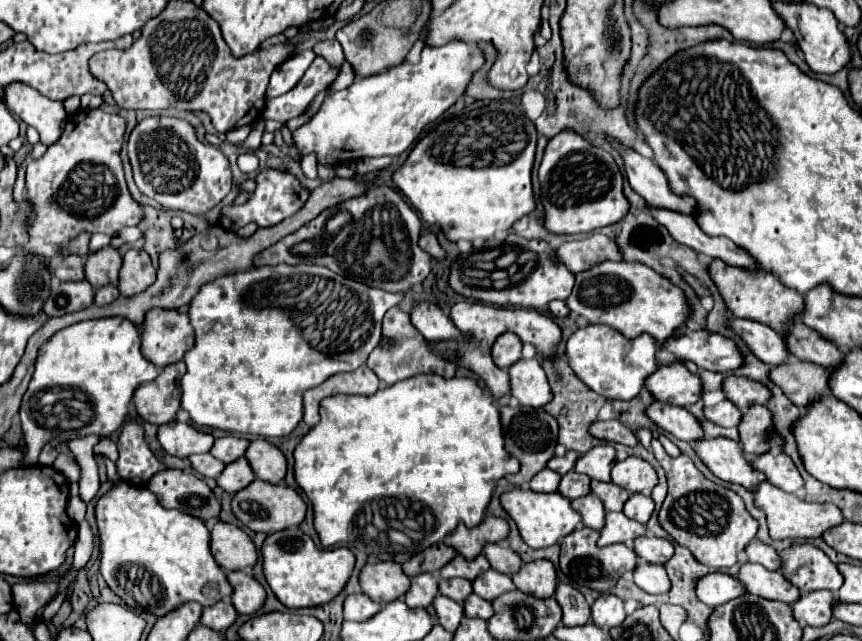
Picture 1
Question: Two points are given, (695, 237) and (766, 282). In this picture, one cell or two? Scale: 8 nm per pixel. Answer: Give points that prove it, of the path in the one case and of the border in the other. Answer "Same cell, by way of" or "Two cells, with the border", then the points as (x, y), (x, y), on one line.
Two cells, with the border (708, 260), (720, 258), (722, 259), (722, 261), (724, 261), (724, 263), (733, 266), (743, 267), (751, 270), (758, 270), (759, 268)

